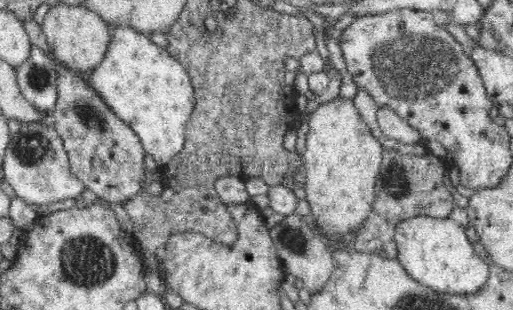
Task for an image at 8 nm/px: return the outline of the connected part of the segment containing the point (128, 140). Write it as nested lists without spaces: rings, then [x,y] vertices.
[[[33,18],[23,21],[23,25],[30,42],[40,47],[43,54],[47,54],[59,67],[60,76],[56,81],[58,96],[50,114],[55,117],[54,128],[63,140],[71,171],[99,199],[113,206],[127,202],[141,191],[145,181],[145,151],[139,136],[127,122],[115,116],[115,112],[103,102],[101,94],[89,86],[88,73],[72,71],[56,61],[41,26]]]

